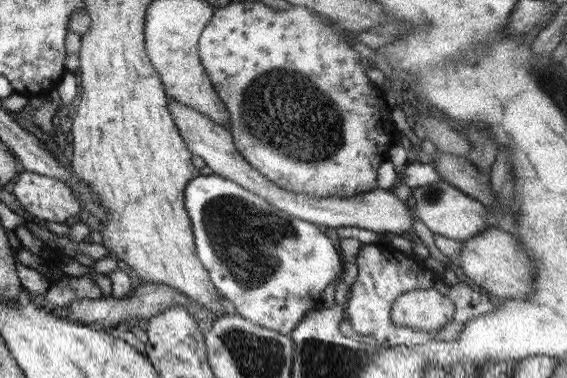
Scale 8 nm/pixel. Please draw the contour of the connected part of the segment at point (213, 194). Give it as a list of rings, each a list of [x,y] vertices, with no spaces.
[[[216,174],[210,175],[197,175],[191,180],[187,181],[185,188],[183,189],[183,204],[189,217],[192,226],[192,235],[194,238],[195,253],[203,269],[207,271],[209,281],[214,285],[216,292],[225,300],[228,300],[233,304],[236,314],[243,319],[249,320],[256,326],[277,332],[281,335],[290,336],[293,329],[297,327],[297,324],[304,319],[306,312],[319,309],[322,306],[321,293],[326,286],[332,284],[343,272],[339,254],[335,250],[335,246],[331,243],[331,240],[327,236],[323,235],[317,226],[307,222],[306,220],[296,219],[294,216],[273,208],[266,200],[259,198],[252,192],[247,192],[247,189],[241,188],[238,184],[235,184],[232,180],[225,179],[222,176]]]

